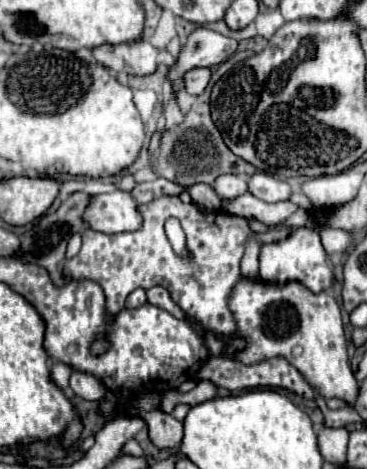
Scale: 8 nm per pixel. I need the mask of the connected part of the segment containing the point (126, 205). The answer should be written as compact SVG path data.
M114 190L94 196L90 210L86 210L86 224L104 234L130 232L142 226L142 214L132 192Z

